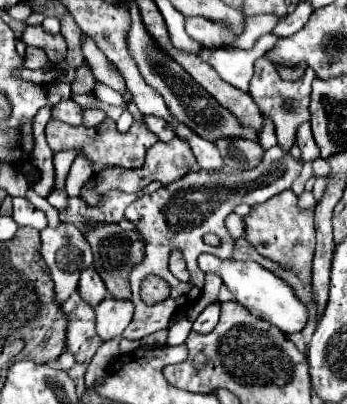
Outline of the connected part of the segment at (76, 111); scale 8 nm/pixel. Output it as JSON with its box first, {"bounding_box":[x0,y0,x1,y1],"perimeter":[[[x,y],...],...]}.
{"bounding_box":[56,101,84,125],"perimeter":[[[60,101],[56,105],[56,119],[66,121],[70,125],[82,125],[84,109],[76,101]]]}

